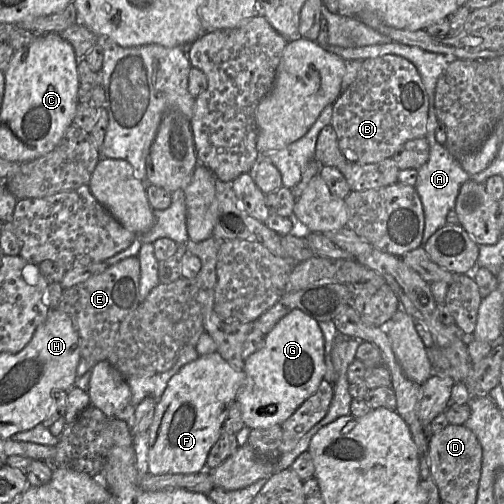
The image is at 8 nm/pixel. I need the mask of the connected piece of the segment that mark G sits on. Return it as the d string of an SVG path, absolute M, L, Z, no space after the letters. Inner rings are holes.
M292 310L265 336L263 346L245 360L245 383L236 399L245 426L264 429L286 421L318 390L325 372L325 340L318 322L301 310Z

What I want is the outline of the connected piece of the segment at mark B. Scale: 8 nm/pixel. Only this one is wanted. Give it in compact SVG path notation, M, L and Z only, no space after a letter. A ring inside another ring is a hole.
M394 54L363 60L353 83L333 103L331 125L343 156L357 164L393 157L408 140L426 136L429 96L415 65Z

